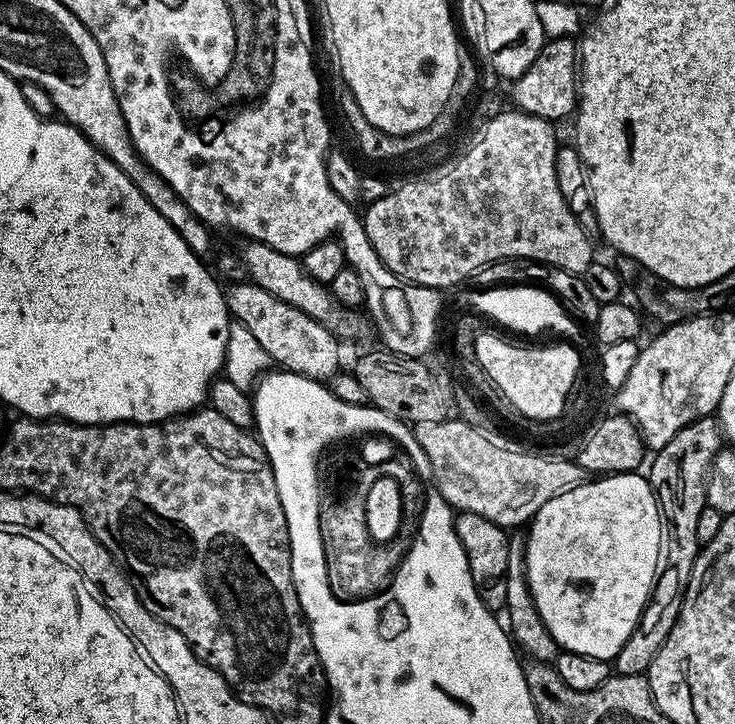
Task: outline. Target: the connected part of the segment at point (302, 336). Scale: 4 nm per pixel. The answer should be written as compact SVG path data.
M249 281L231 283L226 290L225 300L231 317L244 324L261 343L269 359L285 371L302 374L312 380L327 381L341 367L339 339L316 319L303 314L302 310L274 298L269 291L262 290Z

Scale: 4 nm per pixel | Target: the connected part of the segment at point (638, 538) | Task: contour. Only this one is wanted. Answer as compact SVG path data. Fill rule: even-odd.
M639 471L617 472L604 474L599 478L589 479L582 486L574 490L566 490L546 506L537 510L526 528L526 543L524 546L524 565L526 566L526 578L530 586L530 594L534 598L534 606L538 606L538 614L542 614L542 622L546 622L546 630L554 634L554 642L560 644L561 649L574 654L586 654L590 658L602 658L609 662L615 661L618 650L630 638L630 634L636 629L640 615L648 604L648 597L652 594L652 586L656 583L656 574L662 564L662 517L660 506L656 503L656 496L652 492L652 485Z

